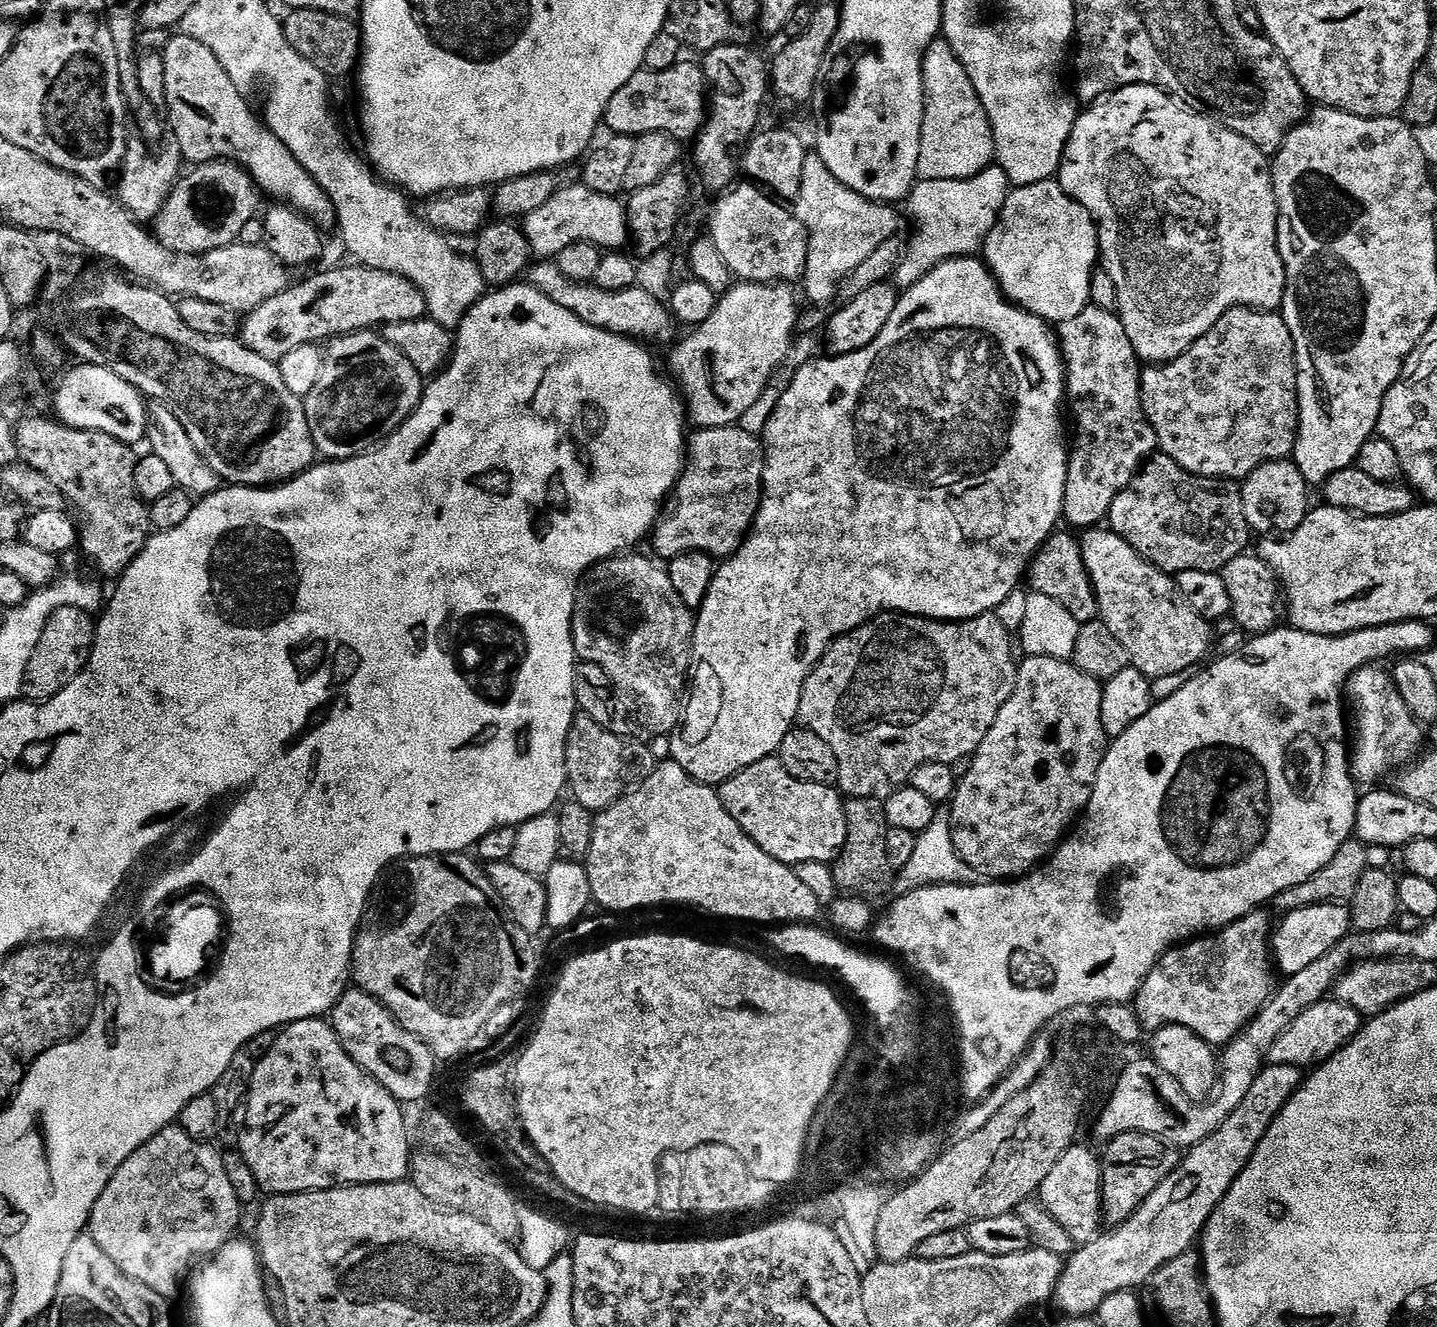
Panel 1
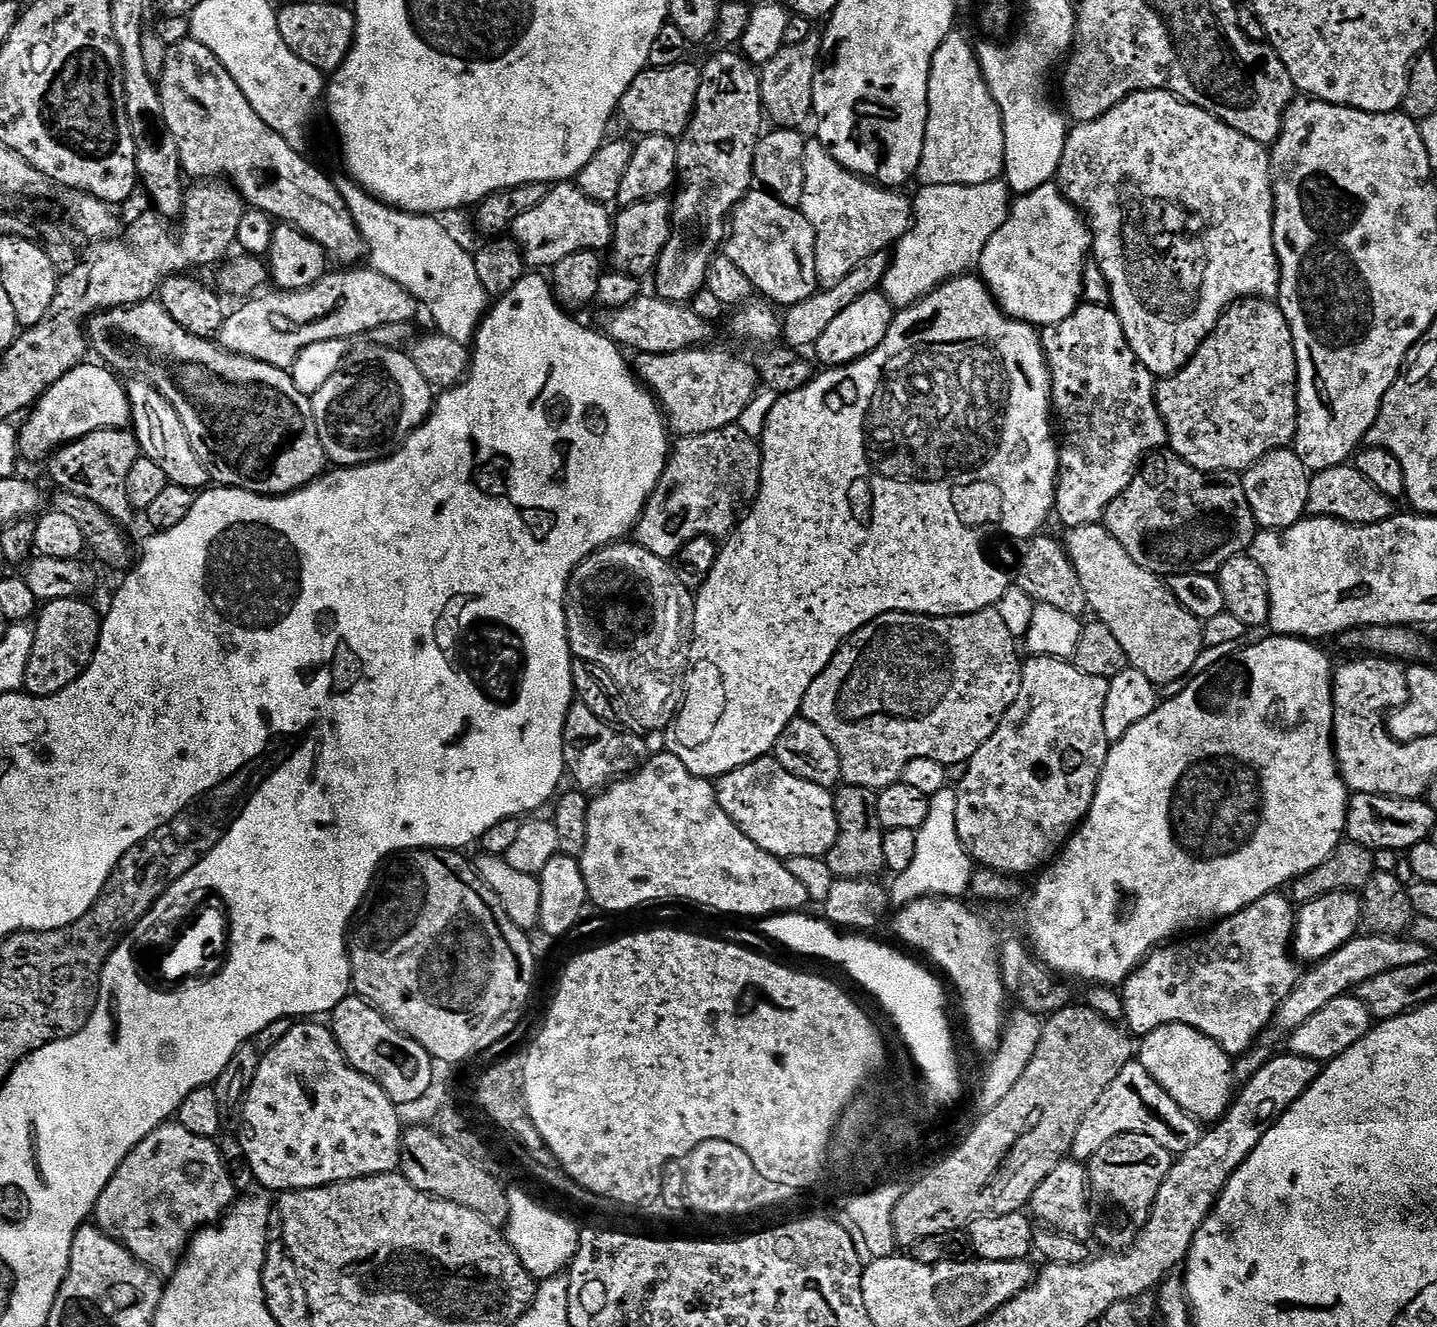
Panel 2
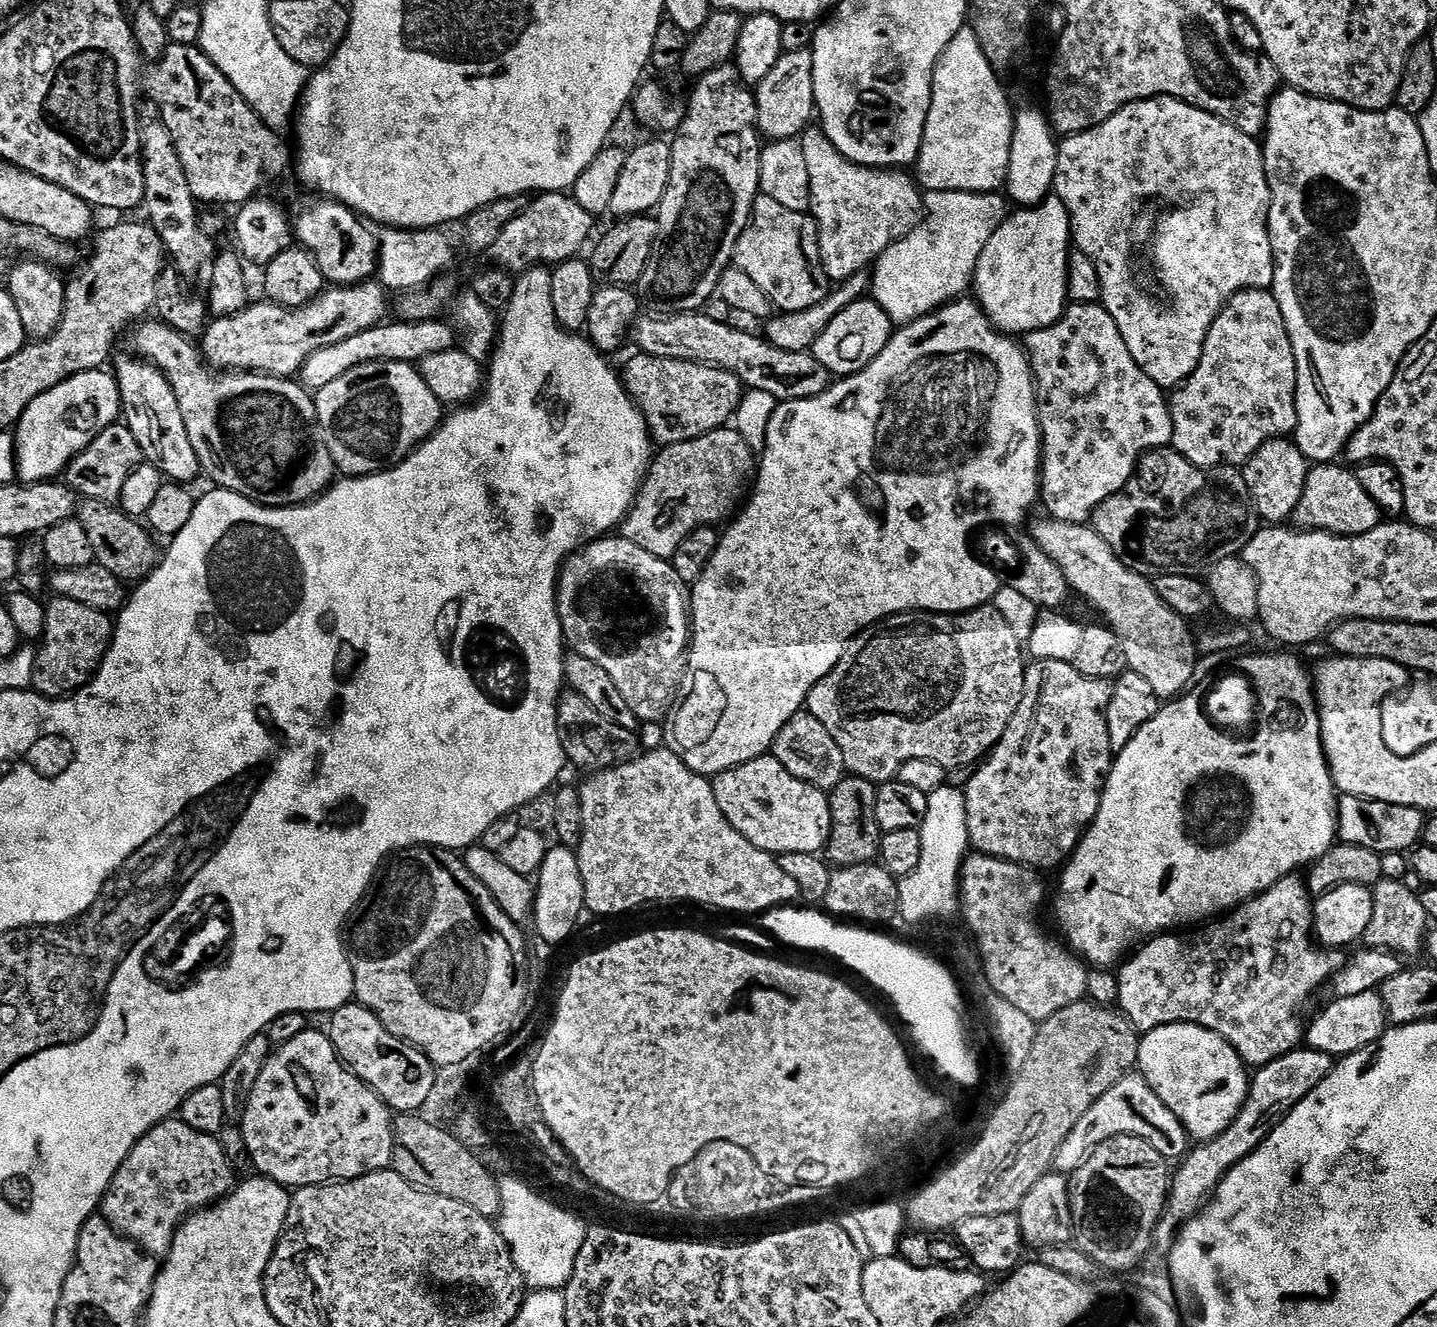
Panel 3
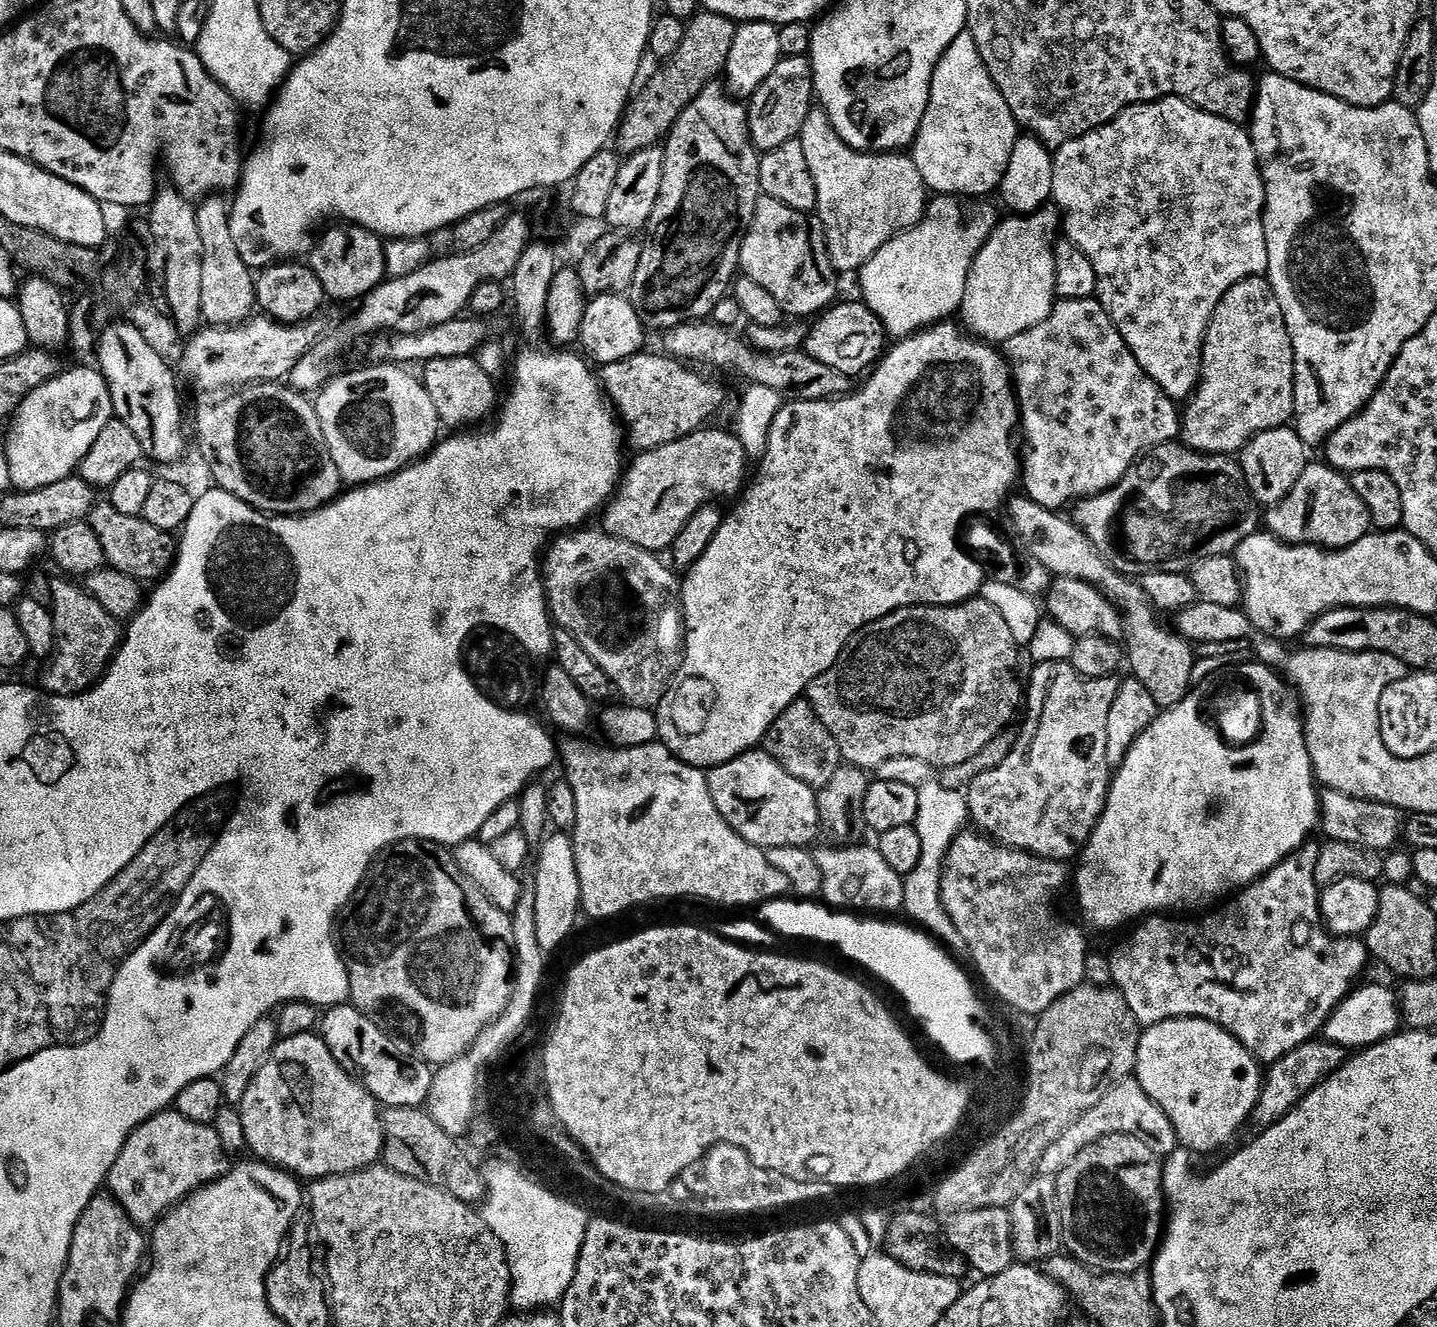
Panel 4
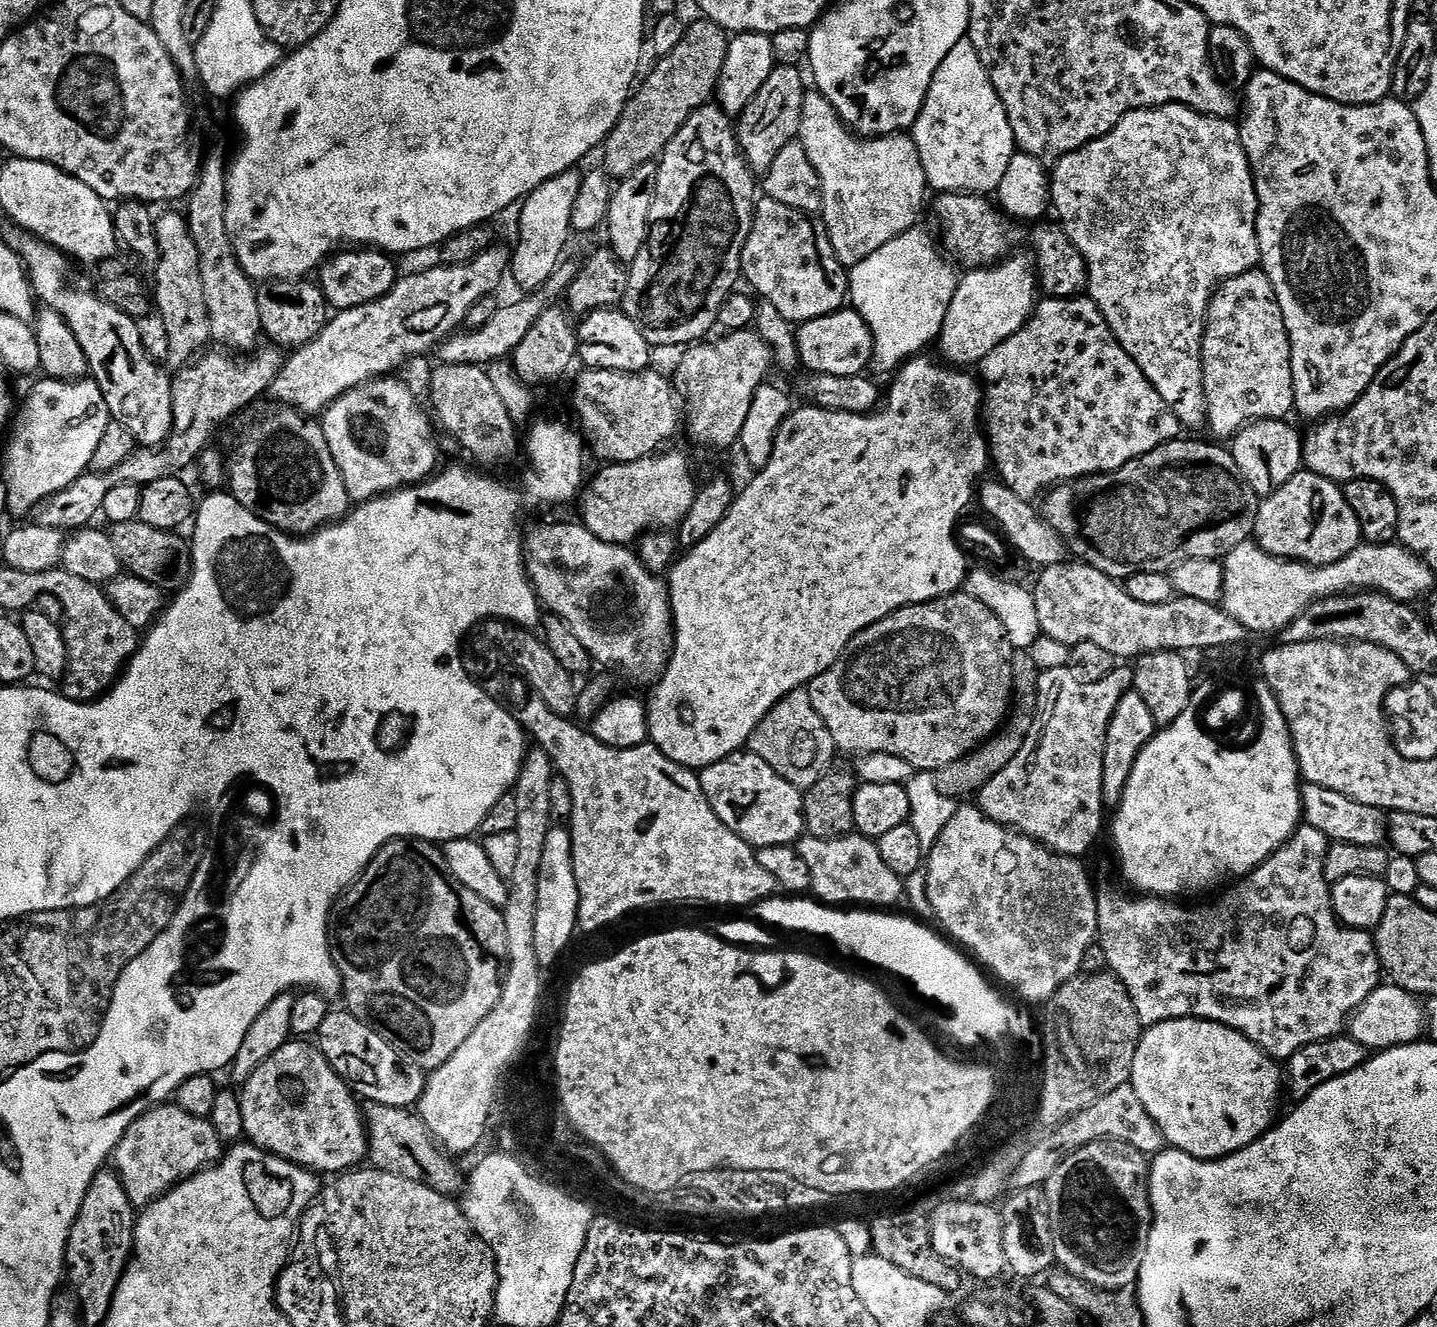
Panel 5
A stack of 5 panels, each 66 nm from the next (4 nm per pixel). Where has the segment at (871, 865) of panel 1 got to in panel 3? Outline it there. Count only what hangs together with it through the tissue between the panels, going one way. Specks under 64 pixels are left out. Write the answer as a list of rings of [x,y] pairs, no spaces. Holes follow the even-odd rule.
[[[848,774],[828,793],[830,822],[832,823],[826,849],[826,859],[829,865],[836,868],[849,868],[859,864],[873,863],[879,857],[882,833],[874,818],[876,790],[877,785],[871,780]]]

